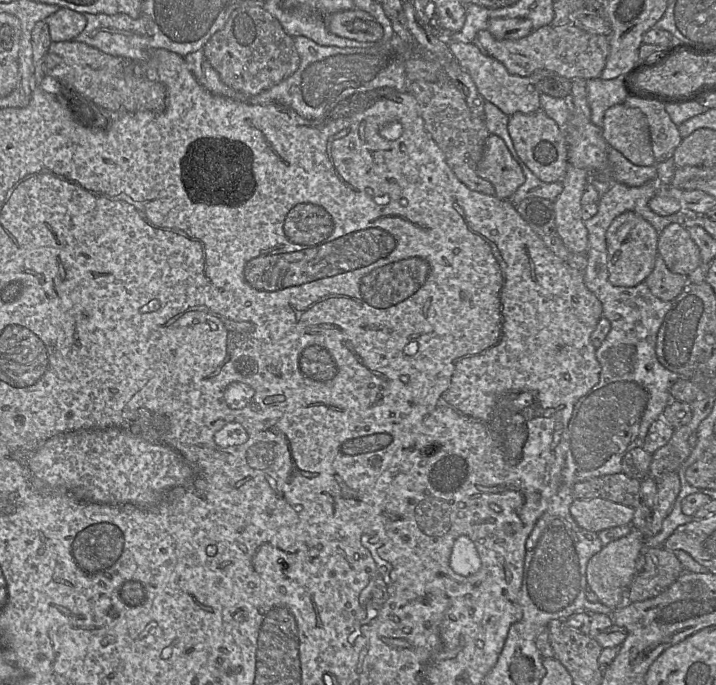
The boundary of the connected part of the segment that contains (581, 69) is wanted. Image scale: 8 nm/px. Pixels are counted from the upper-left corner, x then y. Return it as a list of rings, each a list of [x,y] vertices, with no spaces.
[[[572,22],[560,27],[545,25],[518,40],[497,39],[488,30],[481,30],[473,43],[501,62],[511,74],[525,77],[536,70],[545,69],[569,79],[597,78],[605,67],[610,51],[609,36],[587,32],[577,28]]]

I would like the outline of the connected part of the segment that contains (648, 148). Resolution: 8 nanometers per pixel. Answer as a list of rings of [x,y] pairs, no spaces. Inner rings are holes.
[[[624,103],[608,108],[602,132],[607,143],[634,164],[641,166],[656,164],[648,122],[638,108],[629,107]]]

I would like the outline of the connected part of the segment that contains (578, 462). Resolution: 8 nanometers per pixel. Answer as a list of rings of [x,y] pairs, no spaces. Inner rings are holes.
[[[658,180],[648,181],[641,186],[629,186],[612,182],[609,189],[598,201],[597,213],[584,221],[588,230],[587,267],[583,272],[584,284],[602,304],[602,316],[610,322],[610,331],[602,345],[596,349],[596,358],[601,365],[600,378],[587,394],[574,406],[567,428],[567,451],[563,468],[563,481],[572,487],[593,477],[622,472],[622,459],[625,454],[642,447],[651,424],[662,417],[662,413],[672,401],[670,388],[680,376],[666,369],[656,356],[656,340],[663,319],[671,307],[671,301],[663,301],[654,296],[643,281],[633,287],[614,286],[609,281],[607,269],[606,231],[611,222],[625,211],[634,211],[644,217],[660,233],[671,223],[683,224],[684,211],[661,216],[651,210],[648,203],[659,191]]]

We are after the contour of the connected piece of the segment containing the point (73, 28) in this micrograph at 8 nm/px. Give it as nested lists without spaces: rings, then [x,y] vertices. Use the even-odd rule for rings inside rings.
[[[60,8],[45,19],[49,24],[52,42],[74,40],[86,27],[85,14],[69,8]]]

